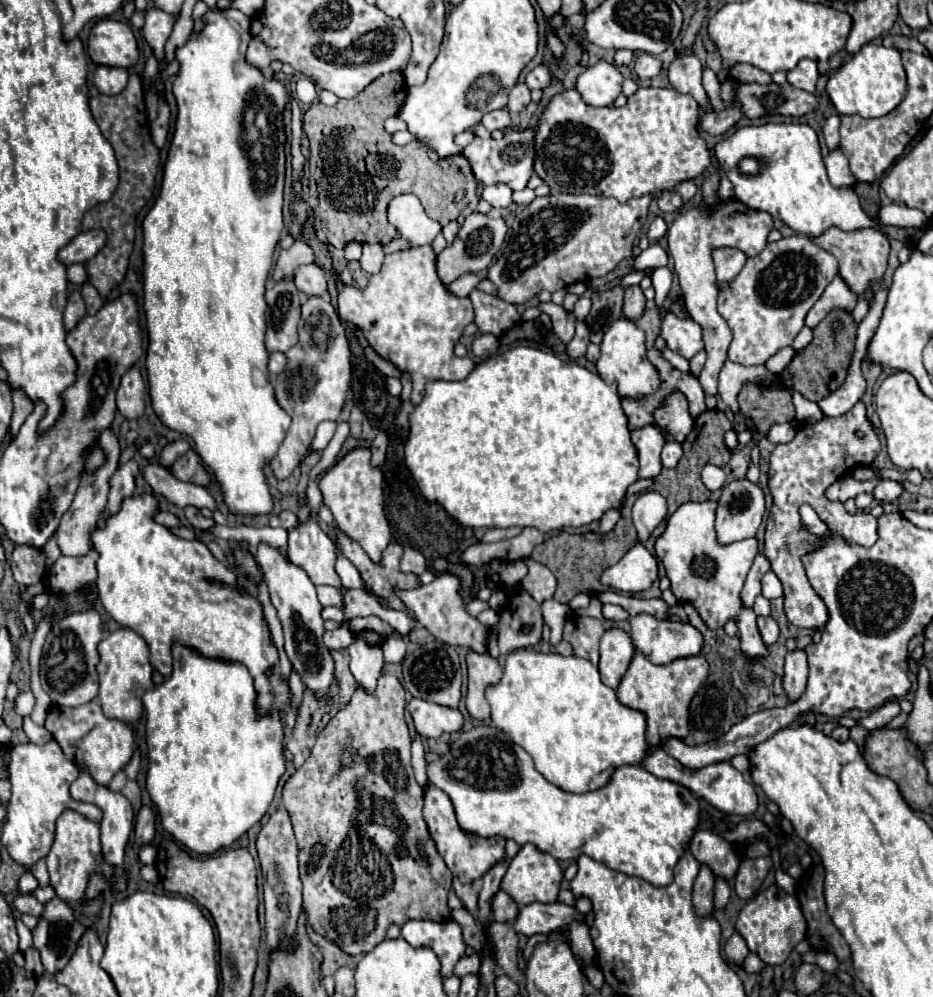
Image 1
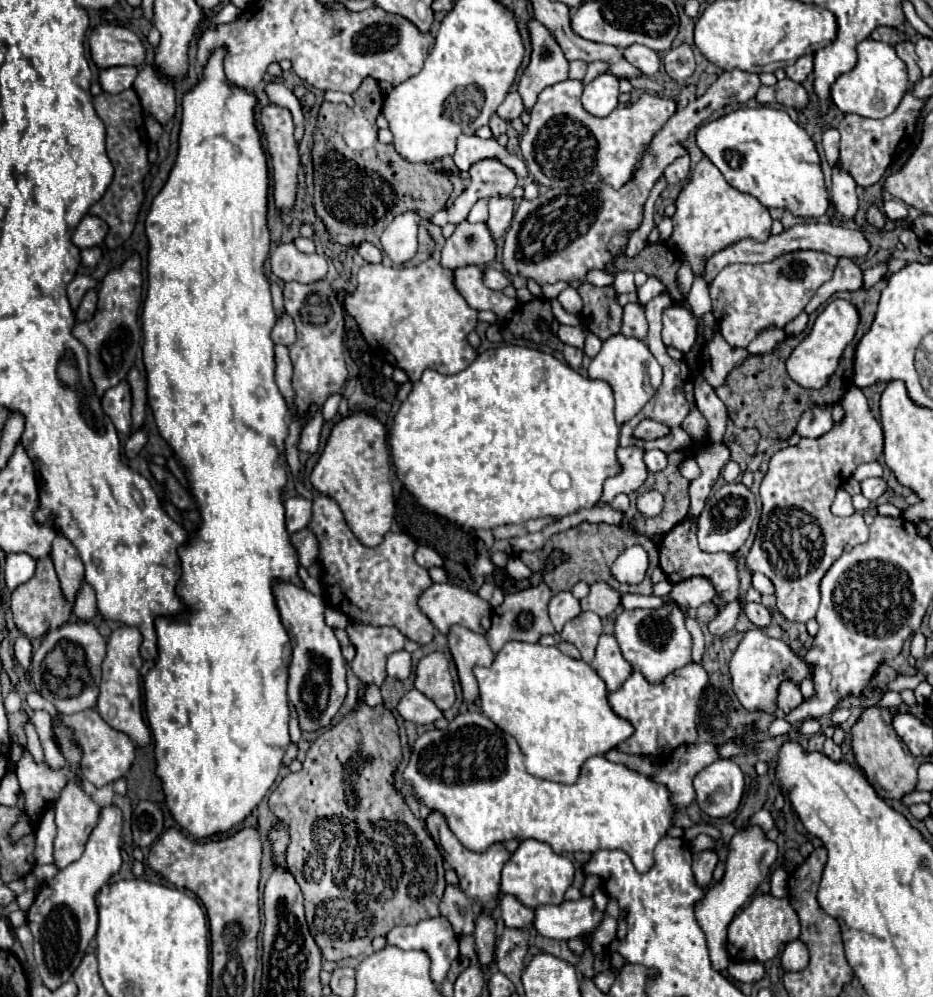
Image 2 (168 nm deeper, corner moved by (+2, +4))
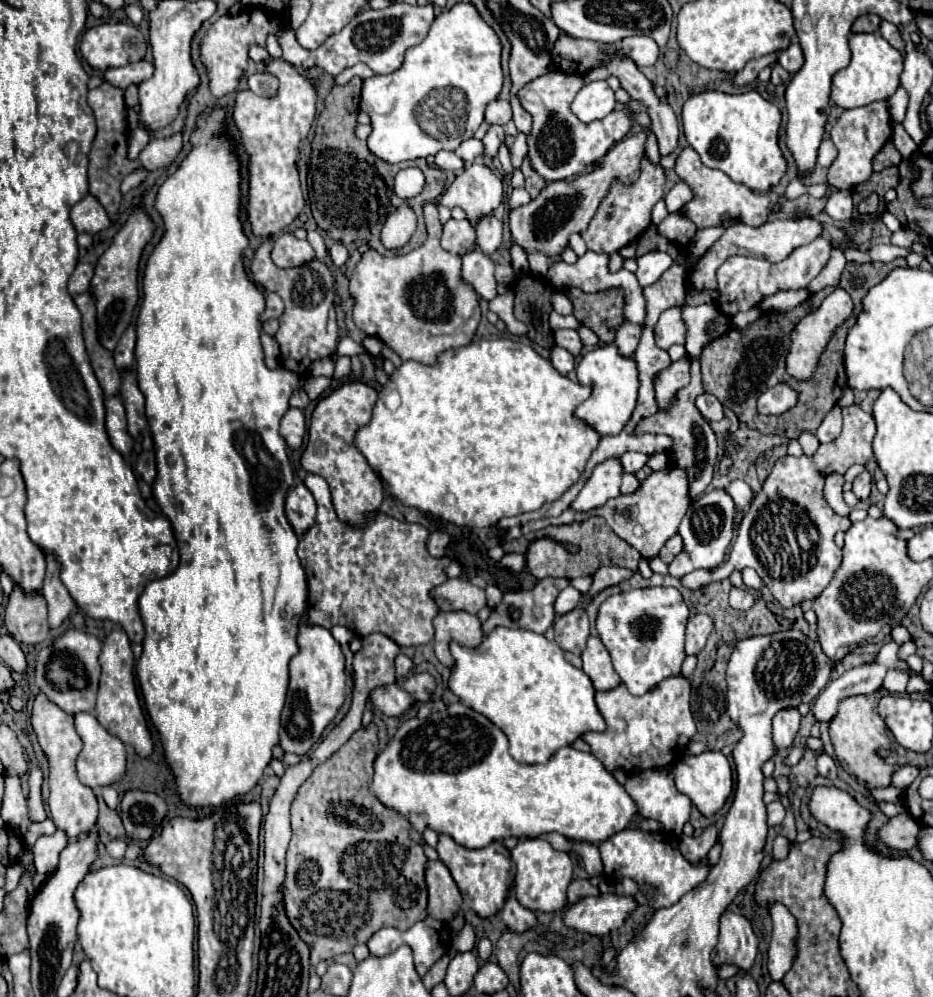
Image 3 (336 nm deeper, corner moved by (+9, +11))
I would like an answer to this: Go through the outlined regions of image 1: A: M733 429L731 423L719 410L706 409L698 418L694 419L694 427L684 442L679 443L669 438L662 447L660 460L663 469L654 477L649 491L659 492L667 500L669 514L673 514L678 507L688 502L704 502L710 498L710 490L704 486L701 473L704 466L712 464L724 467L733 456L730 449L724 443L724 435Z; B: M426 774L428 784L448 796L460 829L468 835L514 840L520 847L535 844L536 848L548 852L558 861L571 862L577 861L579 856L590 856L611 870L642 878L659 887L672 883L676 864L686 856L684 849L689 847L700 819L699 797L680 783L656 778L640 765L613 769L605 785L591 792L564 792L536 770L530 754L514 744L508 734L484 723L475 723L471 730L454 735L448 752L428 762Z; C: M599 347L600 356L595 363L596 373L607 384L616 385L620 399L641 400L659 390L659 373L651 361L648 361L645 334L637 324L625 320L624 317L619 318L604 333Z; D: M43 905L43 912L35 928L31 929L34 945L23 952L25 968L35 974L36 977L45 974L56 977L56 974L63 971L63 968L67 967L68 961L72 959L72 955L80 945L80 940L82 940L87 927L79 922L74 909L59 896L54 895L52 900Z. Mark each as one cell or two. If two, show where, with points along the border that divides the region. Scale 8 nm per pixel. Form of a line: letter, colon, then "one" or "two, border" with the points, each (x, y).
A: two, border (681, 443), (682, 453), (677, 463), (673, 467), (663, 468)
B: one
C: one
D: two, border (33, 946), (38, 952), (46, 973)

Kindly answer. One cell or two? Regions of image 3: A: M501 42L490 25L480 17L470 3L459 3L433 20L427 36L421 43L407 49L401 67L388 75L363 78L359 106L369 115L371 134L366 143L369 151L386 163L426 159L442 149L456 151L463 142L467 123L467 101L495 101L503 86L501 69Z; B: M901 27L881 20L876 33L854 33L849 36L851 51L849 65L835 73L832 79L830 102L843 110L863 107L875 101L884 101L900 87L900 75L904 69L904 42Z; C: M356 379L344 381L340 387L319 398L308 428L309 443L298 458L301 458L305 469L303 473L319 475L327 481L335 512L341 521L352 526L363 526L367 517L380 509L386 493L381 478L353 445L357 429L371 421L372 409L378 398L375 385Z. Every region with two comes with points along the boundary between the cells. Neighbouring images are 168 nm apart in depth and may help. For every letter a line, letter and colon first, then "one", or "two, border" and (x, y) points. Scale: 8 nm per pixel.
A: one
B: two, border (878, 31), (892, 46), (904, 55)
C: one

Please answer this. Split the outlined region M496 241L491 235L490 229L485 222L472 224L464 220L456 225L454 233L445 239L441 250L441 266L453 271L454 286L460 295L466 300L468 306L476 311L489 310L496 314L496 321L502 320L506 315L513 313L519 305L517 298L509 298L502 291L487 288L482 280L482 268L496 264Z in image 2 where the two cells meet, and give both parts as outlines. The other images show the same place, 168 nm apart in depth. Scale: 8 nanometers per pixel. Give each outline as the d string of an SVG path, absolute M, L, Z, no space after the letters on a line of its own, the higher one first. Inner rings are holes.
M464 220L454 233L445 239L441 250L441 266L457 271L464 266L492 266L496 264L496 241L485 222L472 224Z
M464 266L453 271L454 286L466 300L468 306L476 311L489 310L496 314L496 321L513 313L519 305L517 298L509 298L502 291L487 288L482 280L482 268L478 266Z

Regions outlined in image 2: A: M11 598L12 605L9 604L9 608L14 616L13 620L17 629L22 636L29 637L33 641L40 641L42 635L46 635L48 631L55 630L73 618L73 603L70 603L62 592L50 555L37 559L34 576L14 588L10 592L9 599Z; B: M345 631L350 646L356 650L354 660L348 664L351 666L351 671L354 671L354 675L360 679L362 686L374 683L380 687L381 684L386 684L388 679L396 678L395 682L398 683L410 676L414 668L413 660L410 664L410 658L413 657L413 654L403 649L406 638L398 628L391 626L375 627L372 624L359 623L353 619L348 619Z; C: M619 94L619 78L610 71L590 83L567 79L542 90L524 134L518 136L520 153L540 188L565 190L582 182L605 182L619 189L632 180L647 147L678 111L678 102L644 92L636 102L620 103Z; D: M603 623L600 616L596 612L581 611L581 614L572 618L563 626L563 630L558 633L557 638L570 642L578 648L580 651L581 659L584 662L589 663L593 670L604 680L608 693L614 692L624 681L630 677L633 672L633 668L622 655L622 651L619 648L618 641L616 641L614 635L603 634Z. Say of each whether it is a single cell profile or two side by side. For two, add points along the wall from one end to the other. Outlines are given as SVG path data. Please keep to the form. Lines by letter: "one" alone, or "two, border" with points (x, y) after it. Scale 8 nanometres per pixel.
A: one
B: two, border (402, 650), (393, 651), (386, 658), (384, 667), (388, 678)
C: two, border (584, 84), (580, 100), (582, 106), (591, 114), (603, 117), (621, 103)
D: two, border (602, 632), (598, 636), (594, 655), (589, 663)

